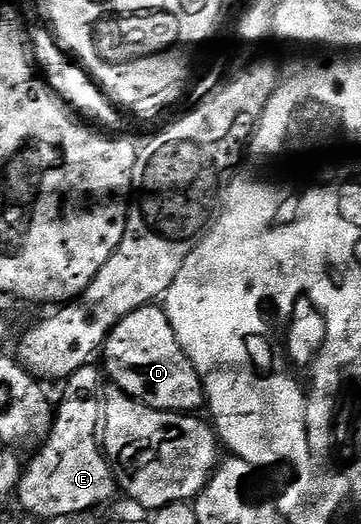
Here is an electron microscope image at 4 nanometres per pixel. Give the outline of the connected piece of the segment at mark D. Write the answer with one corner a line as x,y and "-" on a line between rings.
147,309
139,315
132,316
118,332
114,345
114,383
121,394
148,409
163,411
166,415
202,415
209,408
208,393
196,369
192,369
188,357
180,353
180,345
176,345
172,329
168,329
165,314
158,312
157,315
154,309

